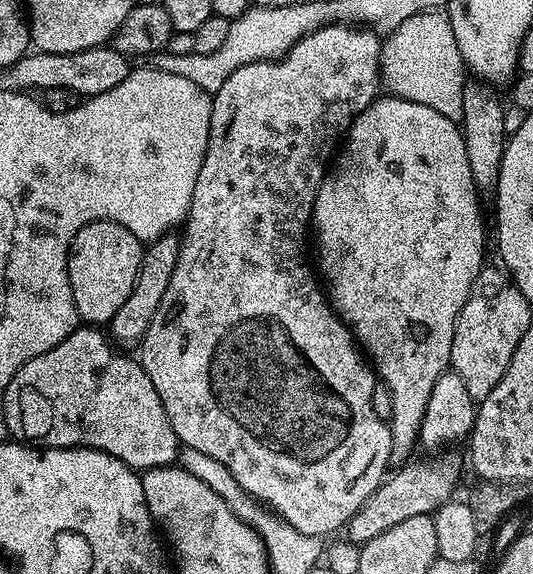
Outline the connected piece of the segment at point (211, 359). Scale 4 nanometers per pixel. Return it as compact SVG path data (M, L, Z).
M326 24L295 42L295 46L291 46L291 50L277 60L260 60L239 66L239 70L235 70L235 74L231 74L231 78L227 78L227 82L223 82L223 86L212 93L209 141L199 178L195 178L195 194L191 198L189 214L183 224L185 240L183 236L180 241L181 253L175 262L171 282L163 294L163 302L159 302L159 310L155 310L155 318L151 318L151 326L139 345L141 365L145 367L147 378L151 378L155 390L159 390L159 398L163 398L163 410L167 410L167 418L178 441L186 448L200 450L202 454L223 462L223 466L235 474L235 482L239 482L247 494L255 497L276 516L291 522L295 530L322 538L328 537L328 532L340 533L344 529L355 510L359 510L365 499L381 485L387 475L385 467L391 464L391 430L388 423L375 414L375 406L371 406L374 369L359 351L349 327L327 303L314 265L313 268L309 265L304 252L309 232L311 236L315 198L319 186L325 180L327 165L352 126L354 116L370 108L382 91L382 43L382 37L372 27Z

